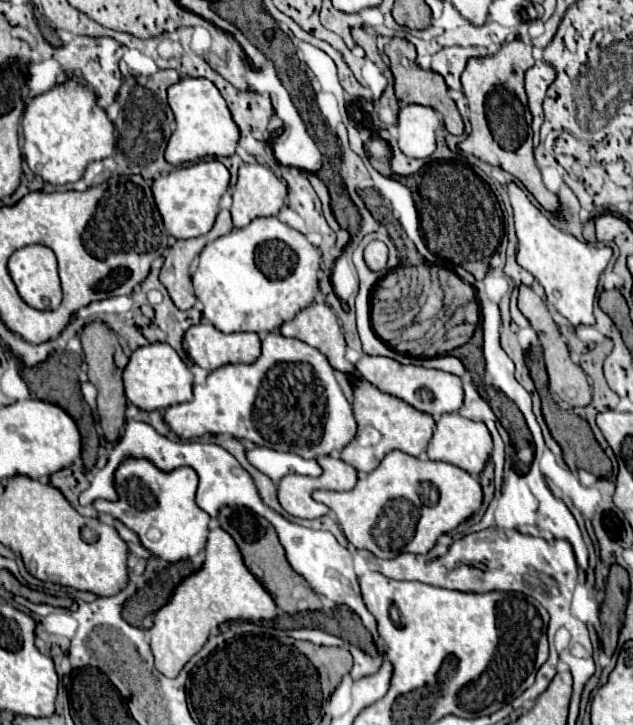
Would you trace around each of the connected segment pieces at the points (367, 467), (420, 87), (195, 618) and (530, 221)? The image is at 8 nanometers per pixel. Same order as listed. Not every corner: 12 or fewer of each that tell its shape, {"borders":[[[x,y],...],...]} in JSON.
{"borders":[[[367,380],[341,460],[371,472],[391,450],[421,456],[433,418]],[[389,38],[383,52],[403,104],[441,112],[447,132],[463,120],[439,74],[417,66],[415,46]],[[213,528],[205,564],[155,618],[155,668],[175,678],[229,620],[277,606],[233,538]],[[515,182],[519,266],[573,326],[595,324],[613,254],[553,226]]]}

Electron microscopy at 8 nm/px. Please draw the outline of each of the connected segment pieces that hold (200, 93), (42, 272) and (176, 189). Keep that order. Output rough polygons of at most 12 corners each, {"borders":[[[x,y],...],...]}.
{"borders":[[[213,82],[167,90],[169,164],[235,154],[239,128]],[[47,246],[9,258],[19,296],[35,310],[61,302],[57,260]],[[219,160],[153,182],[165,230],[207,234],[231,174]]]}

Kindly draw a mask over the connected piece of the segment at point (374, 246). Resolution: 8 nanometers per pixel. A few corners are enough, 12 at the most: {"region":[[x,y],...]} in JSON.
{"region":[[373,240],[365,248],[365,262],[379,272],[387,264],[387,246]]}

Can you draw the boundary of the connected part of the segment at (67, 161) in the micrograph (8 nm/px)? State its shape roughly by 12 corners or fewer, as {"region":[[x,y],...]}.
{"region":[[75,80],[23,114],[23,156],[53,186],[113,156],[113,124]]}

